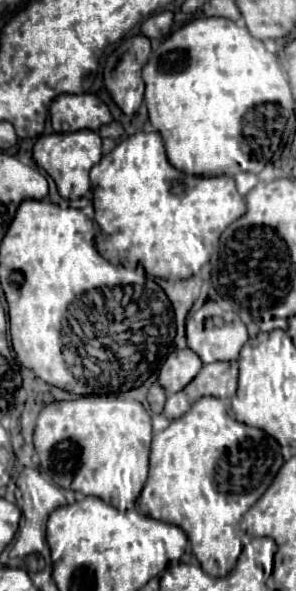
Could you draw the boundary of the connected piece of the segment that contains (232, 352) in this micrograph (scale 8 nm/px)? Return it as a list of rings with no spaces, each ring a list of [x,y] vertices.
[[[205,302],[199,310],[189,313],[186,319],[186,337],[188,348],[205,362],[237,360],[243,344],[249,340],[245,324],[237,316],[221,310],[215,302]]]

